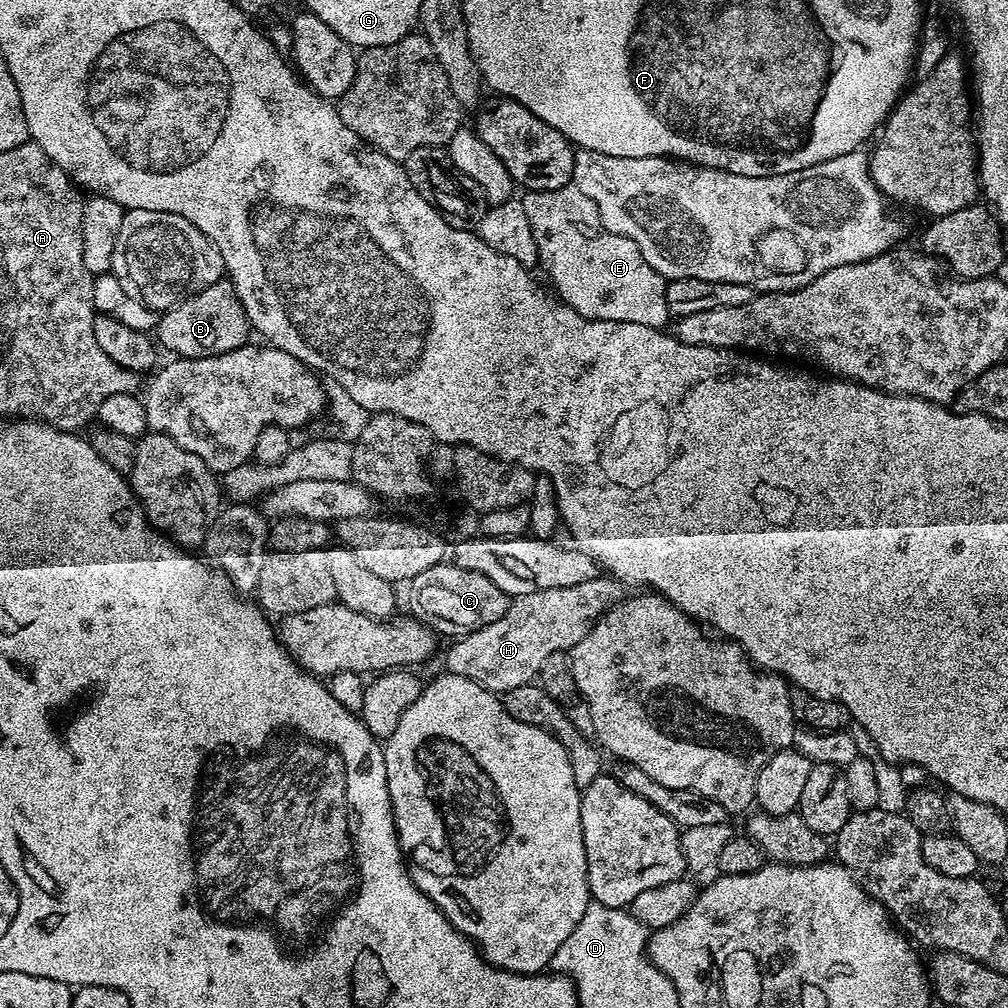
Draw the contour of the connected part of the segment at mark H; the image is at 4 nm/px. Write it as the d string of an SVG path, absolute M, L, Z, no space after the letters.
M607 574L590 578L590 582L578 582L578 586L558 586L554 590L538 590L534 594L517 596L509 603L506 614L498 618L498 622L490 622L490 626L482 626L482 630L474 630L467 636L453 639L444 656L443 667L454 674L470 678L497 694L514 690L516 686L526 686L539 677L550 654L568 652L575 644L582 642L593 624L625 598L625 584Z

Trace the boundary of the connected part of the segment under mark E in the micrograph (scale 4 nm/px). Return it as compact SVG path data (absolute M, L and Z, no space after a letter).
M575 184L565 188L546 190L545 192L525 191L522 201L533 231L534 242L539 252L539 263L548 271L550 279L556 283L554 292L563 303L569 304L582 318L587 320L605 320L606 322L638 322L638 326L650 326L663 329L670 320L666 306L666 277L658 274L654 266L642 258L642 250L618 234L608 232L598 214L598 206L582 194Z

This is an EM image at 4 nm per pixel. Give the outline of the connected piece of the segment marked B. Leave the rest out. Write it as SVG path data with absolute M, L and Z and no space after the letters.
M221 278L167 309L159 317L154 336L163 351L165 348L166 351L172 352L168 354L193 360L203 356L221 356L230 350L242 347L249 343L248 332L250 333L248 315L234 290L232 281Z

